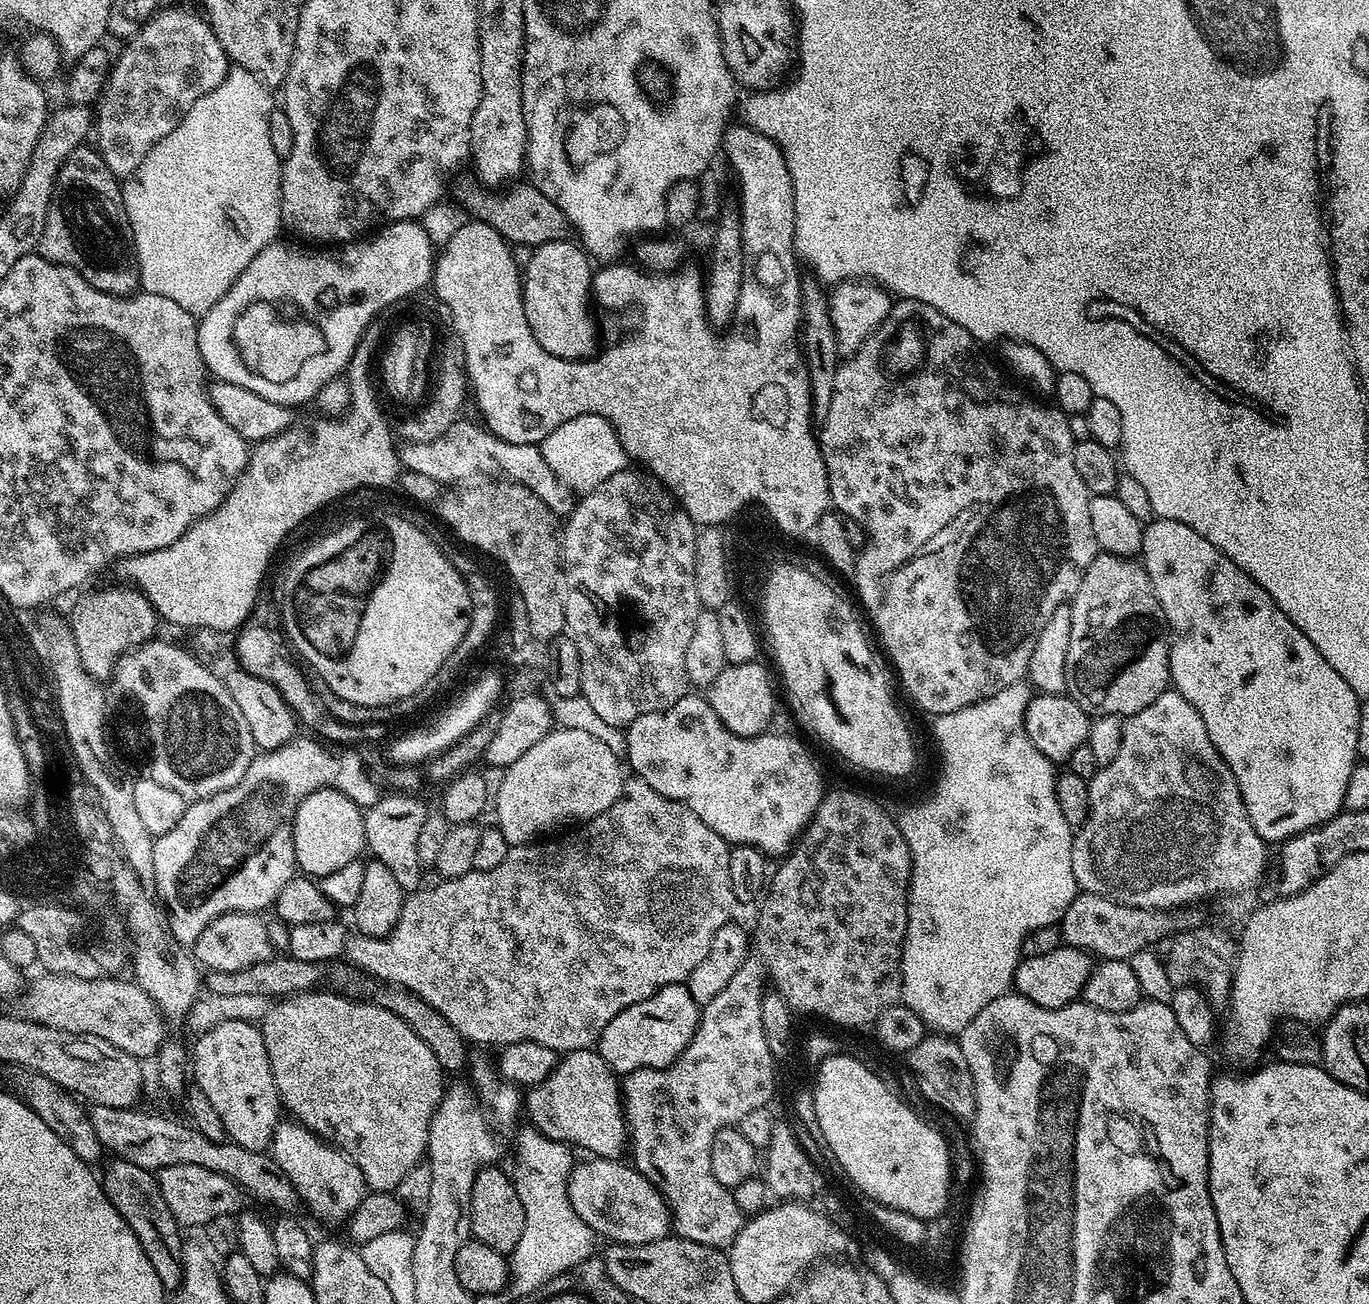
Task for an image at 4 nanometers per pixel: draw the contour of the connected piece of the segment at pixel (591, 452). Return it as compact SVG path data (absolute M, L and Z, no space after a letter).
M580 415L554 430L539 445L542 455L550 470L559 478L565 487L573 493L592 492L610 474L618 474L629 463L629 456L618 442L616 431L600 415Z

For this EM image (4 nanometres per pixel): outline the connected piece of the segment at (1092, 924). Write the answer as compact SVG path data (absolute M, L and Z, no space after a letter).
M1080 892L1060 917L1058 927L1065 945L1087 952L1092 958L1131 961L1134 954L1151 949L1159 940L1166 939L1171 932L1185 932L1201 927L1200 910L1196 906L1171 910L1139 908L1126 906L1122 902L1098 894Z

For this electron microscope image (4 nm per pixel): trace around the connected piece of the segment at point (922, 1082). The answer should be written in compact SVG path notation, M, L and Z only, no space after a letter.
M928 1034L914 1050L906 1054L908 1068L920 1087L920 1092L932 1104L937 1104L944 1112L949 1112L956 1120L971 1121L976 1114L974 1082L970 1078L970 1066L962 1058L959 1043L948 1034Z

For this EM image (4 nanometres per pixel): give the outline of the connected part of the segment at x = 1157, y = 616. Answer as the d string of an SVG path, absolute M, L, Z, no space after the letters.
M1100 552L1082 578L1076 595L1070 601L1070 650L1066 653L1066 692L1089 717L1118 716L1127 718L1146 710L1154 698L1169 691L1170 637L1168 619L1154 594L1154 586L1146 574L1143 563L1126 556L1112 556Z

